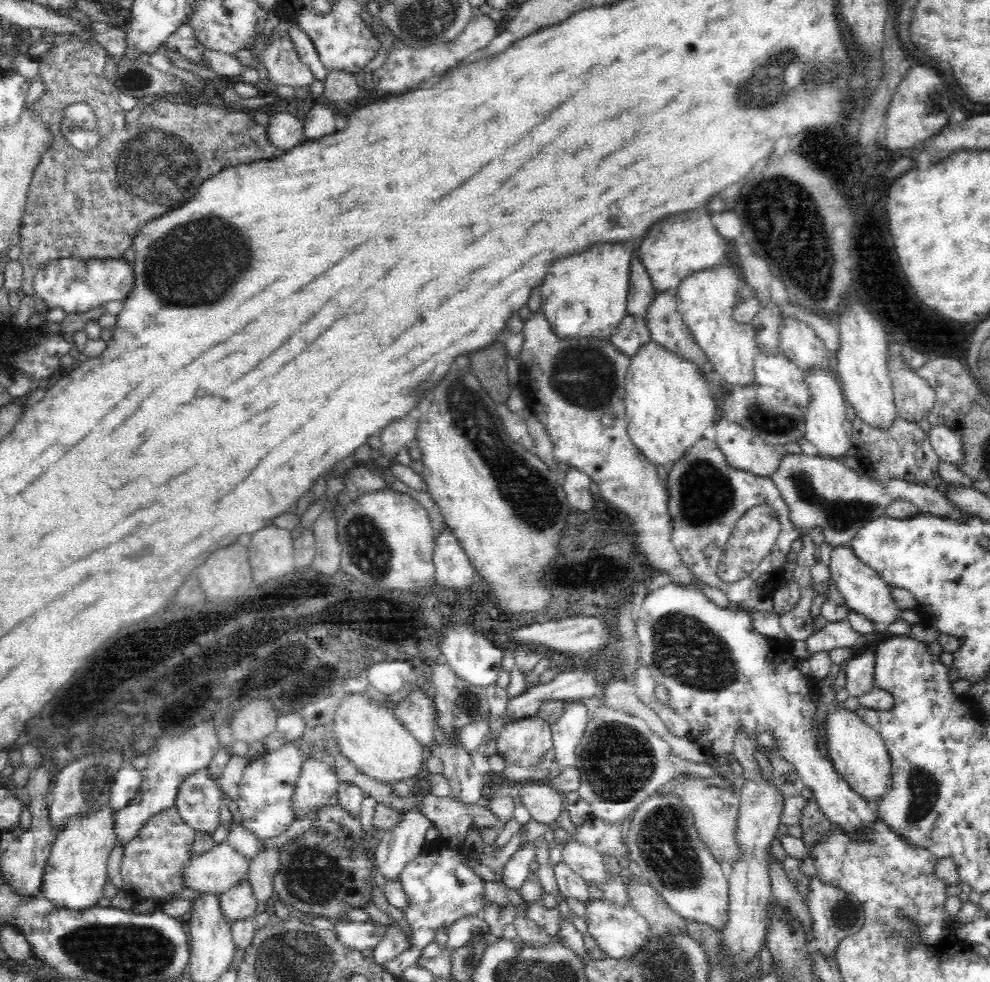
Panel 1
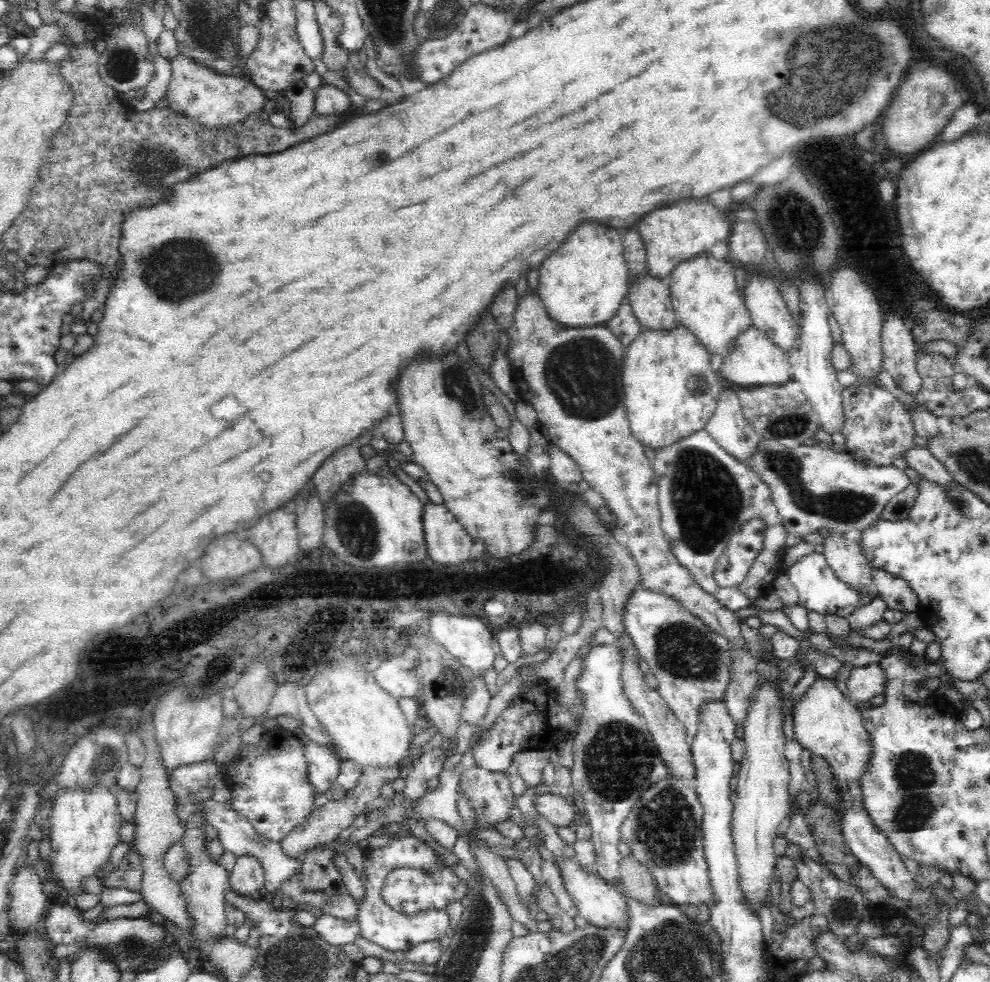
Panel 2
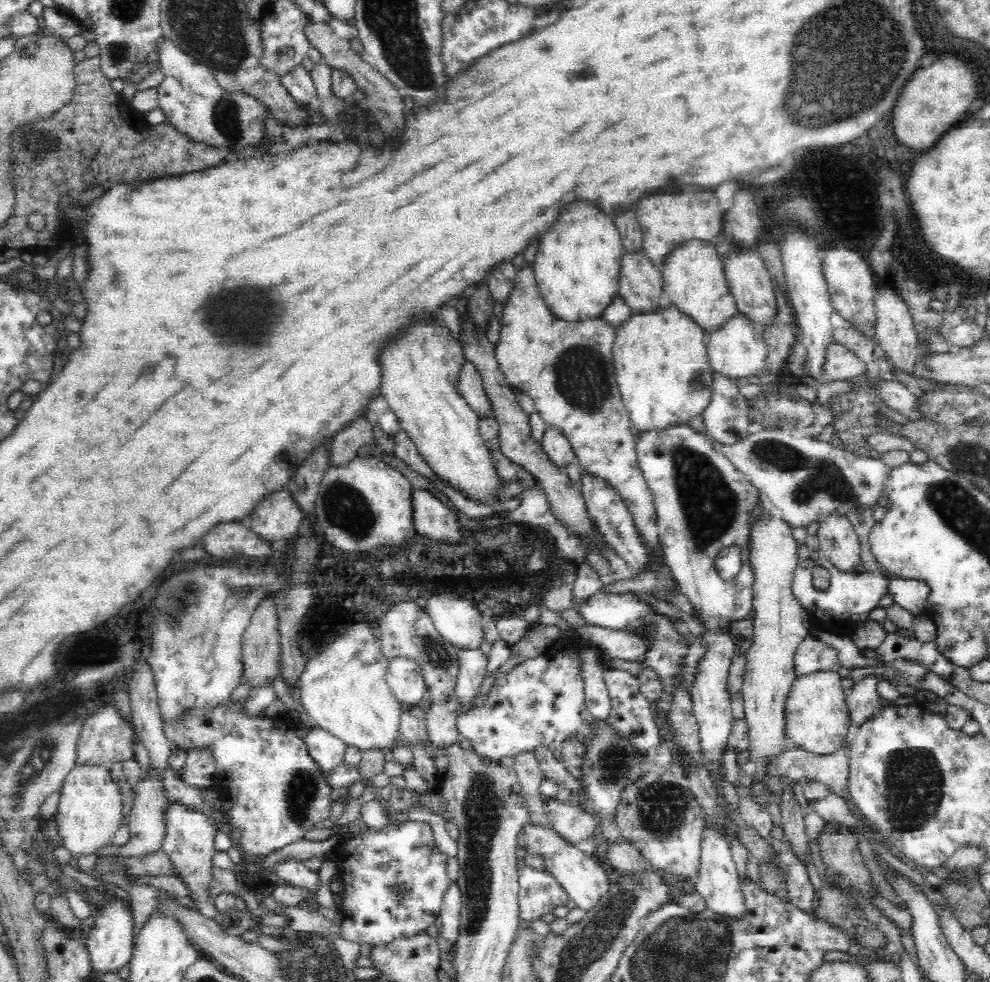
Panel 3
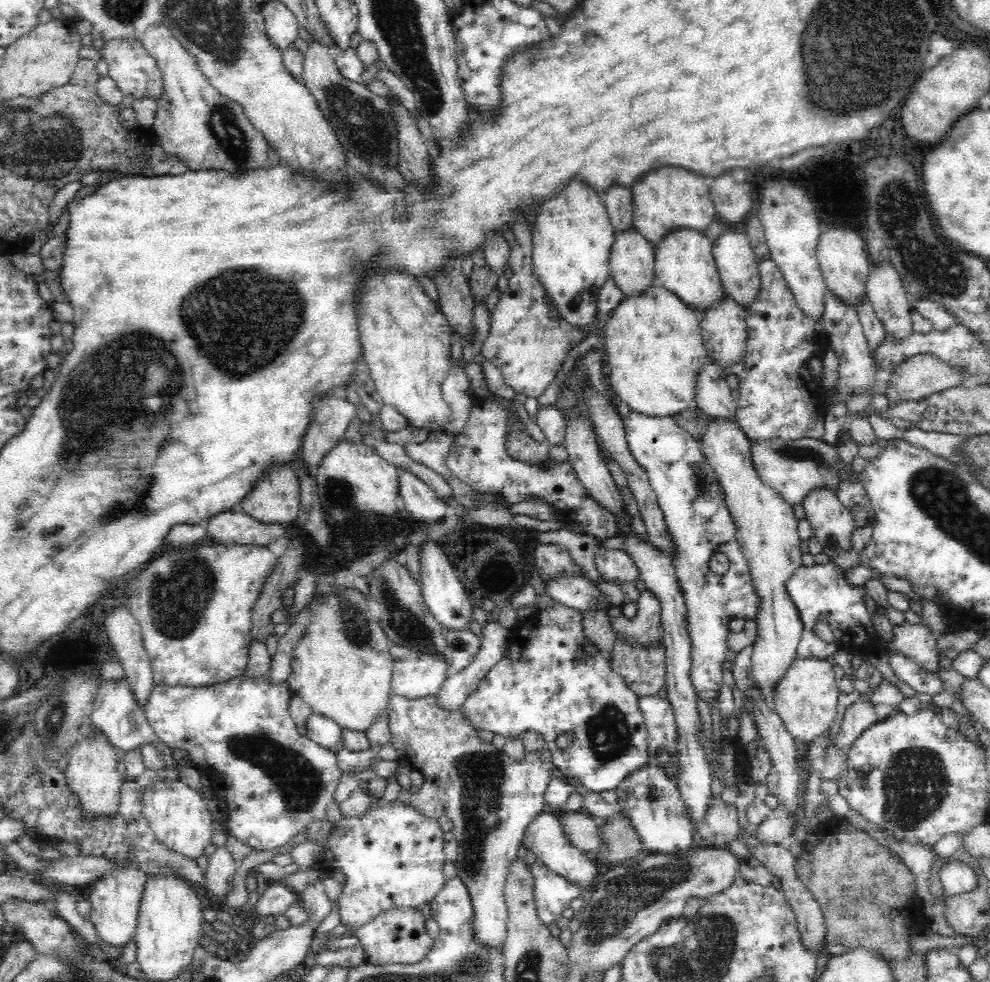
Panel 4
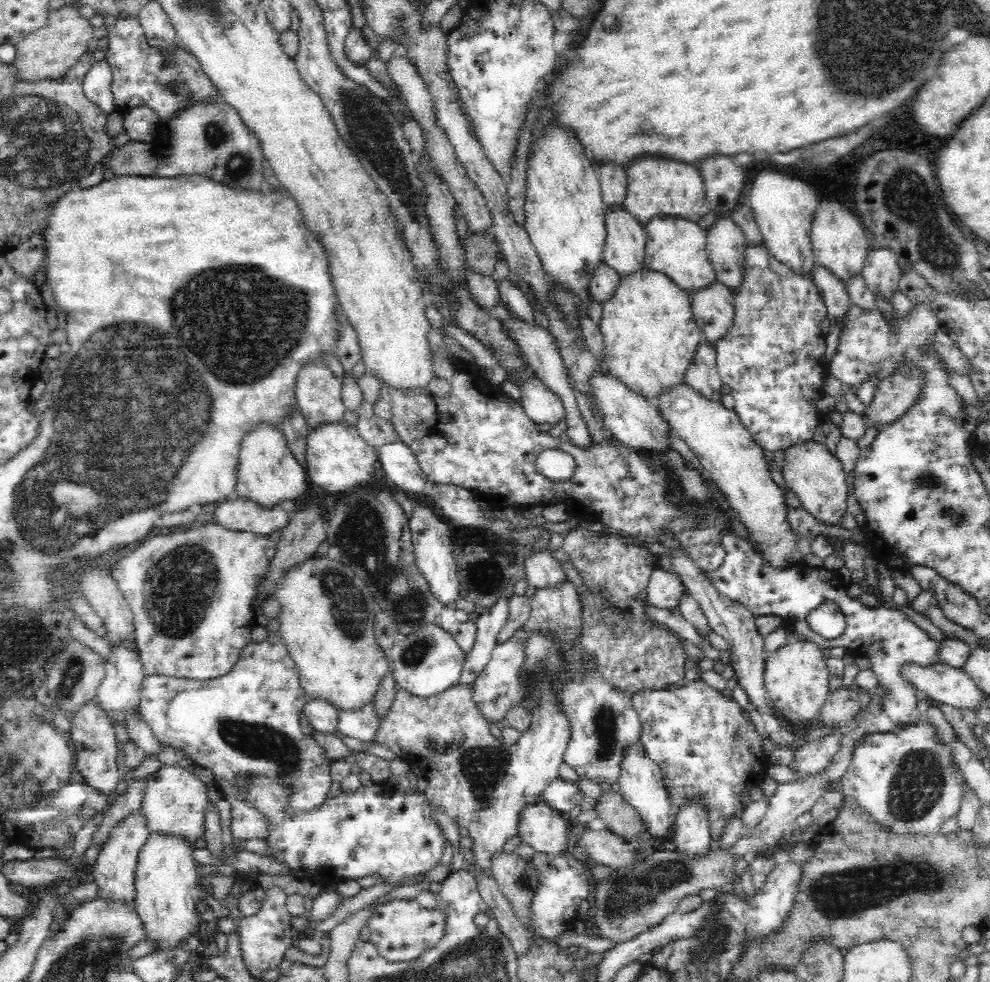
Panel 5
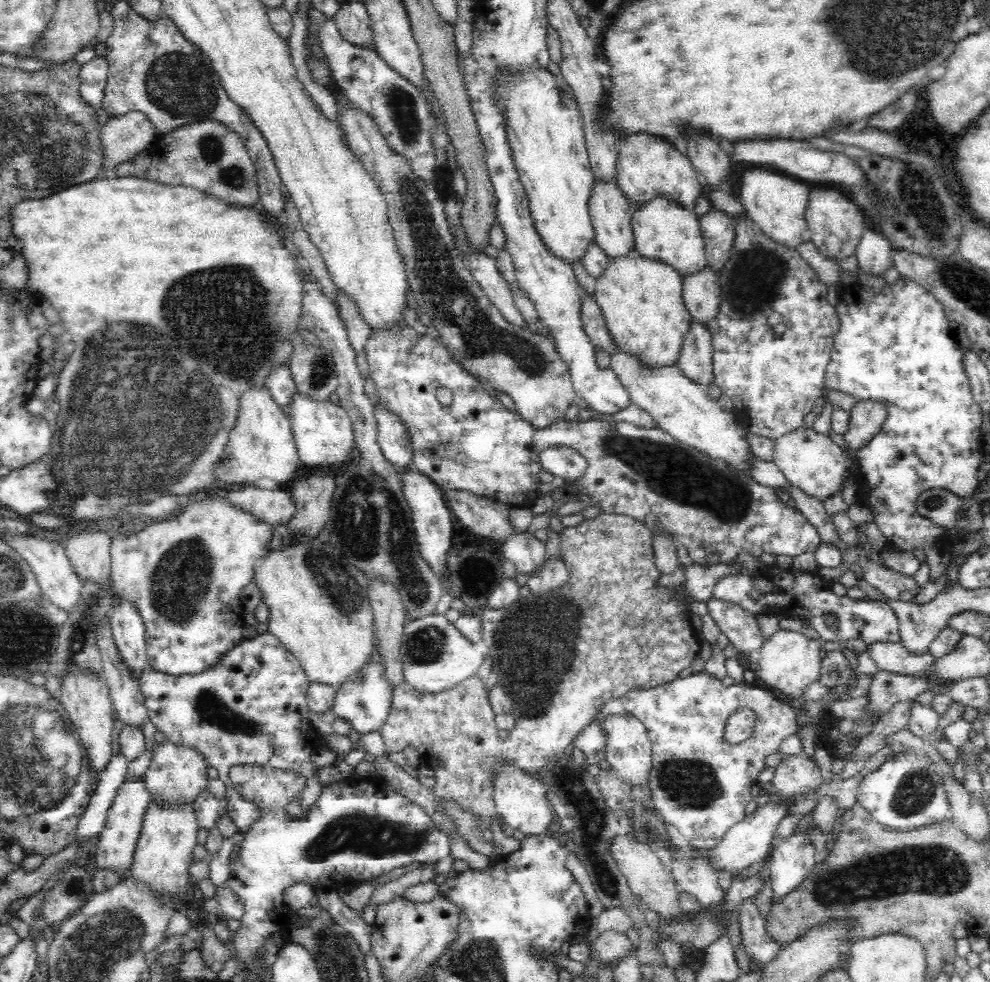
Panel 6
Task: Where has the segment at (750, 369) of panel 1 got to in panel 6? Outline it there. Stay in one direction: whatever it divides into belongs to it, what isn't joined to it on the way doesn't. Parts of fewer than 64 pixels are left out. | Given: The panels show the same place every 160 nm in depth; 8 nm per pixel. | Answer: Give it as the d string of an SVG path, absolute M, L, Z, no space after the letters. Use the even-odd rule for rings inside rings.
M656 195L641 203L632 199L629 204L633 207L629 221L635 242L634 249L639 255L668 263L672 269L679 272L680 276L694 274L707 265L704 237L693 210L680 206L680 203L674 199L666 198L664 195Z

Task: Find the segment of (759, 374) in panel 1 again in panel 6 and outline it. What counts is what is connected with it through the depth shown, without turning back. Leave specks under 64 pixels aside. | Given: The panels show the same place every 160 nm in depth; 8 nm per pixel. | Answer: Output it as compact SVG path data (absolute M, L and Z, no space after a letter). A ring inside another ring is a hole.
M706 265L694 274L683 276L682 297L690 317L707 326L720 306L717 272Z

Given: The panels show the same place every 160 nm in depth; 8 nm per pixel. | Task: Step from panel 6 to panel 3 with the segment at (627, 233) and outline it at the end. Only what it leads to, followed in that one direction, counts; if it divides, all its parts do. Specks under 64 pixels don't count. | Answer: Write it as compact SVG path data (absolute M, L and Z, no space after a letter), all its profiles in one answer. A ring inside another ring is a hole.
M643 251L623 252L618 296L634 314L656 314L667 305L662 270Z

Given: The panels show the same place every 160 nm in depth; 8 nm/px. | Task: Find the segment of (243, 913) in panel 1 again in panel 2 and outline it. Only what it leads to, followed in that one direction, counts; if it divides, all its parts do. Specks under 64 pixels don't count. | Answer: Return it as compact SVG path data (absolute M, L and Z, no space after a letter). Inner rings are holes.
M250 855L237 858L228 876L230 891L243 898L257 898L264 892L264 870L260 861Z

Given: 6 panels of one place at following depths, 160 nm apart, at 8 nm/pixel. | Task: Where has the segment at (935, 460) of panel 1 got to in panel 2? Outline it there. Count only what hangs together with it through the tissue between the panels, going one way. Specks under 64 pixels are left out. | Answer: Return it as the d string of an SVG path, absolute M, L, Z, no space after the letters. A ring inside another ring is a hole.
M854 382L844 387L842 406L846 424L842 430L845 438L843 451L848 453L856 462L866 466L892 466L896 458L904 458L905 454L914 447L916 427L912 423L912 414L886 389L880 385Z

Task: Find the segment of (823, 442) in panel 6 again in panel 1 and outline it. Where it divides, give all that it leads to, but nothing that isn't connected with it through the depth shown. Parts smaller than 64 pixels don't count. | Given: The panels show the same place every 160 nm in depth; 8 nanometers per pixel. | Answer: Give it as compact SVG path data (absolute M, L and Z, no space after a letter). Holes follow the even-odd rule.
M840 545L834 548L831 553L832 563L830 572L836 581L837 589L842 598L844 606L849 611L854 611L874 623L874 626L884 631L886 626L902 621L900 615L902 610L894 602L891 586L884 582L884 579L874 570L870 569L864 562L861 562L852 551L850 545Z

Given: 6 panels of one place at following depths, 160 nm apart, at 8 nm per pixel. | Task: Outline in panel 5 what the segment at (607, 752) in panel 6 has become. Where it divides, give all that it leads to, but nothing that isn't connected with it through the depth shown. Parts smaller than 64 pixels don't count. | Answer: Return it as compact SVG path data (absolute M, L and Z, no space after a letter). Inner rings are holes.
M636 739L625 746L624 758L620 762L620 776L618 784L623 798L639 812L644 821L646 831L656 840L664 840L673 828L677 814L672 810L668 793L664 789L660 766L656 765L647 755L641 739Z

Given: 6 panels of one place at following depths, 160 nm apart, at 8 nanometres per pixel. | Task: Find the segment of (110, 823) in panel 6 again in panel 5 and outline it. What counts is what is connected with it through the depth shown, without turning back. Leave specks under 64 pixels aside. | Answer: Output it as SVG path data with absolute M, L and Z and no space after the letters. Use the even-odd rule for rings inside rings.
M142 809L132 810L130 814L126 814L126 818L118 822L110 832L108 840L101 845L97 856L94 856L93 861L90 863L94 881L98 883L100 898L115 898L115 900L123 900L123 902L135 900L135 866L138 853L141 846L146 842L149 832L147 815Z

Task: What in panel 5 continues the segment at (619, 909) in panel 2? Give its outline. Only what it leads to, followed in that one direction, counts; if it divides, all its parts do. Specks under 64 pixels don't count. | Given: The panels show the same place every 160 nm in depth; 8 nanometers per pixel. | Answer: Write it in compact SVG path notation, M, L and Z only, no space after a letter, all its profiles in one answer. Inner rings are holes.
M540 797L519 810L518 834L535 851L559 853L568 847L567 822Z

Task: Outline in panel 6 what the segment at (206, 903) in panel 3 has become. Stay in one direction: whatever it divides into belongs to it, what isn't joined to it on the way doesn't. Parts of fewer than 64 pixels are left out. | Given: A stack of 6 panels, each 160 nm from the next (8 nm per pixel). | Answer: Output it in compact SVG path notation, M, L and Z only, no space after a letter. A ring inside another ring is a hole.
M170 739L164 742L156 742L150 756L150 768L146 768L144 780L147 783L147 790L151 792L152 798L159 796L161 800L169 800L169 804L193 804L200 790L208 786L208 762L196 747L186 743L174 743Z

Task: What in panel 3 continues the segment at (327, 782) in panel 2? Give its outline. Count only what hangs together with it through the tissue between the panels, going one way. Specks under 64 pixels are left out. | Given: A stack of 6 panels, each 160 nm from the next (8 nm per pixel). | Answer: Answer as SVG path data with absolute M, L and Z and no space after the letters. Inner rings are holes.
M317 726L308 731L304 742L308 755L324 776L332 774L343 763L347 746L336 735Z

